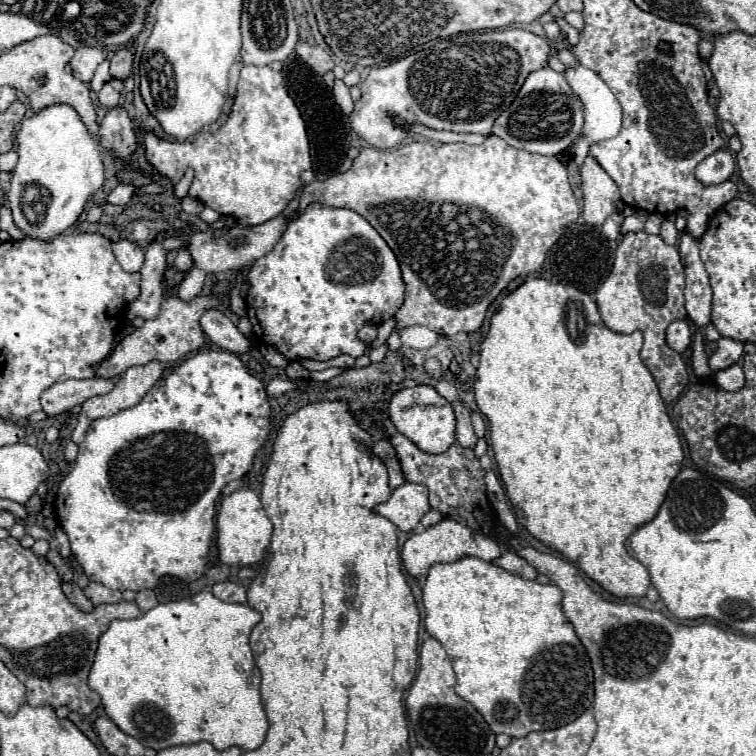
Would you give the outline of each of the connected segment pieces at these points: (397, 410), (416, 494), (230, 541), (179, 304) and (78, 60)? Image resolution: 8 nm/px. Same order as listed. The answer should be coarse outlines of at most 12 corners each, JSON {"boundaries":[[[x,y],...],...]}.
{"boundaries":[[[429,385],[397,391],[389,419],[425,453],[455,443],[453,407]],[[403,483],[375,507],[401,531],[429,509],[427,487]],[[261,490],[221,501],[217,549],[225,565],[259,563],[273,525]],[[211,297],[161,303],[95,377],[115,379],[133,365],[193,355],[205,341],[199,317]],[[79,47],[71,59],[73,75],[91,81],[105,59],[99,47]]]}

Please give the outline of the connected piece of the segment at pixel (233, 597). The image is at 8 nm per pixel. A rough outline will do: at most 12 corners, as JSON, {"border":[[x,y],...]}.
{"border":[[231,581],[213,585],[227,603],[245,603],[245,587]]}

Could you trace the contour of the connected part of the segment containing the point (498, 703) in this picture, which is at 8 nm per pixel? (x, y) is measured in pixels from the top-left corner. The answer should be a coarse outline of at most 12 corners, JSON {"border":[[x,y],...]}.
{"border":[[435,563],[425,629],[455,691],[525,737],[593,703],[561,589]]}

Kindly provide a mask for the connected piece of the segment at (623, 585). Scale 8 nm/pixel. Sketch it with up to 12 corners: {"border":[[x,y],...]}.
{"border":[[527,277],[473,383],[517,521],[617,597],[683,449],[595,299]]}

